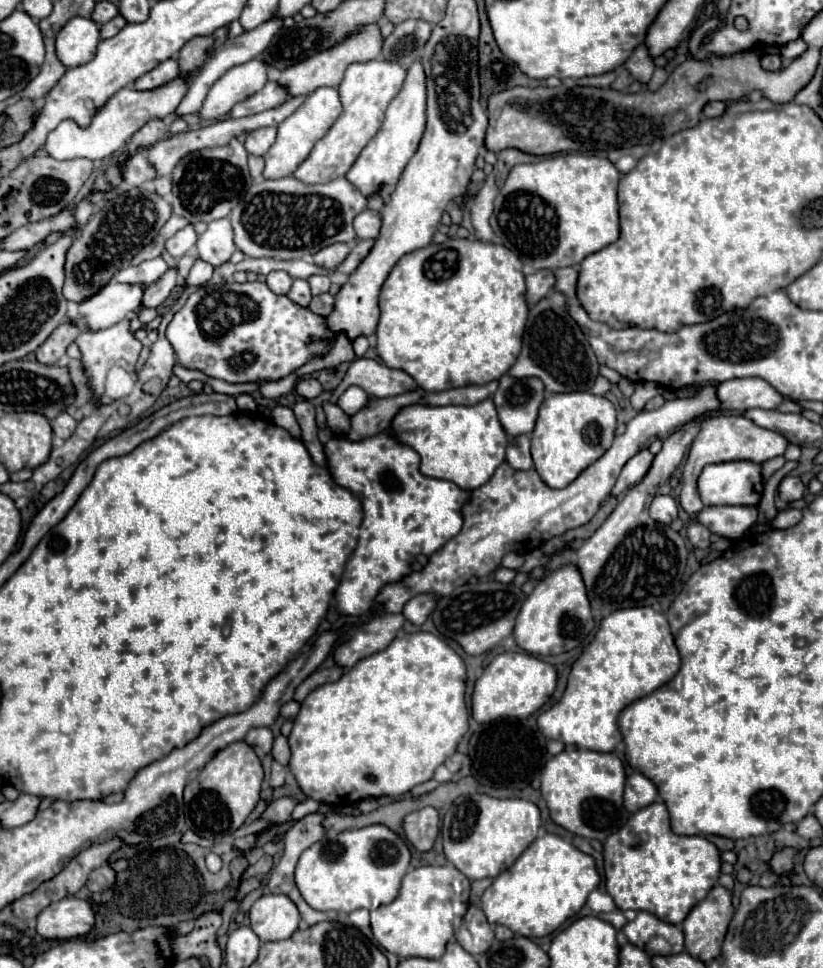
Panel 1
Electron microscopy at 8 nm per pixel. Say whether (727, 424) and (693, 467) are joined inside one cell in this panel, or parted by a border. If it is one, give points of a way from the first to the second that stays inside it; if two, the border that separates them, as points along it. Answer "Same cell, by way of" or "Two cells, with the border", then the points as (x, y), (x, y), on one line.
Same cell, by way of (706, 448), (692, 459)

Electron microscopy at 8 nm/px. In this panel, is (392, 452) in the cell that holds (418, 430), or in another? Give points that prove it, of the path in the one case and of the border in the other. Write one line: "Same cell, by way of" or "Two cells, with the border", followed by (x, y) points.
Two cells, with the border (390, 428), (395, 441), (407, 445), (407, 447), (414, 449), (420, 455), (419, 469), (425, 477), (452, 481), (459, 489), (470, 491)

